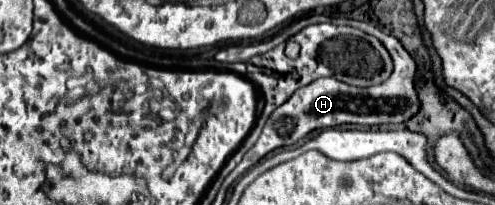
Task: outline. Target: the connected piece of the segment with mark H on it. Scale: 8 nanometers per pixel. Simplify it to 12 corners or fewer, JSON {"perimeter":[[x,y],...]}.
{"perimeter":[[371,23],[395,61],[383,85],[317,79],[267,119],[227,183],[315,129],[397,125],[419,113],[417,65]]}

